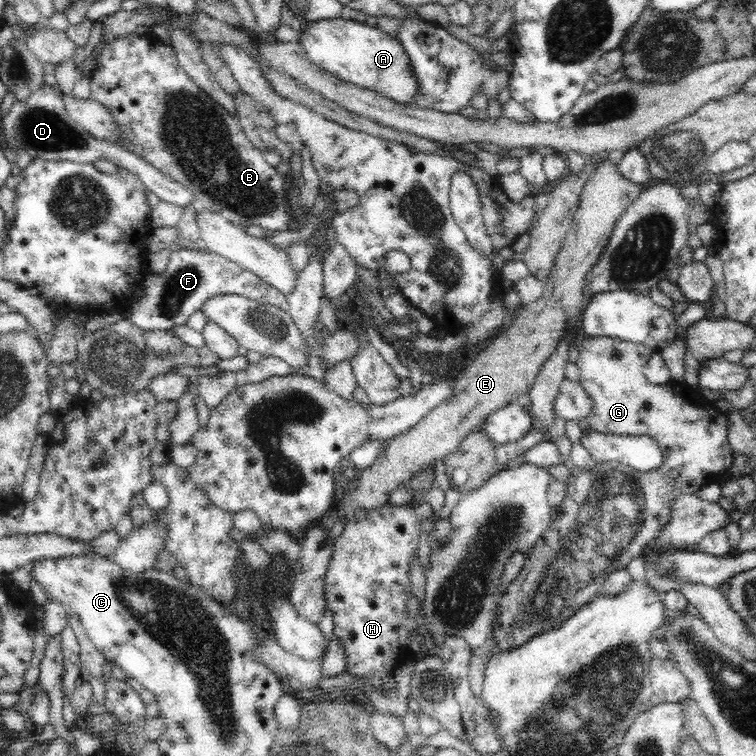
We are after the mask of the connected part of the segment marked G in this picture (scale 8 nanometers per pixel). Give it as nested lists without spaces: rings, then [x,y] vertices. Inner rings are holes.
[[[579,332],[575,335],[575,345],[580,352],[575,363],[579,370],[579,383],[592,397],[595,406],[593,414],[586,418],[591,430],[617,438],[626,435],[652,437],[662,449],[663,463],[652,472],[610,462],[598,463],[593,470],[582,470],[573,464],[573,475],[564,482],[566,498],[556,508],[560,514],[528,551],[530,558],[526,566],[502,594],[498,614],[491,622],[496,651],[518,648],[533,636],[561,625],[581,606],[594,600],[600,595],[603,580],[614,570],[626,569],[633,558],[642,556],[670,522],[670,504],[680,495],[696,495],[700,487],[718,483],[736,456],[729,443],[727,416],[714,402],[701,395],[698,388],[676,392],[669,386],[657,387],[647,381],[643,366],[650,360],[652,352],[659,350],[606,336],[587,338]]]

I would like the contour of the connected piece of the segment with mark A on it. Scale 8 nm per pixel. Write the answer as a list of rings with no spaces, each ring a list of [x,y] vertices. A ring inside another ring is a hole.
[[[345,14],[312,22],[309,27],[303,27],[300,33],[298,43],[304,47],[306,57],[344,83],[378,92],[398,104],[412,104],[414,96],[420,92],[410,59],[400,41],[376,26],[354,21]]]

